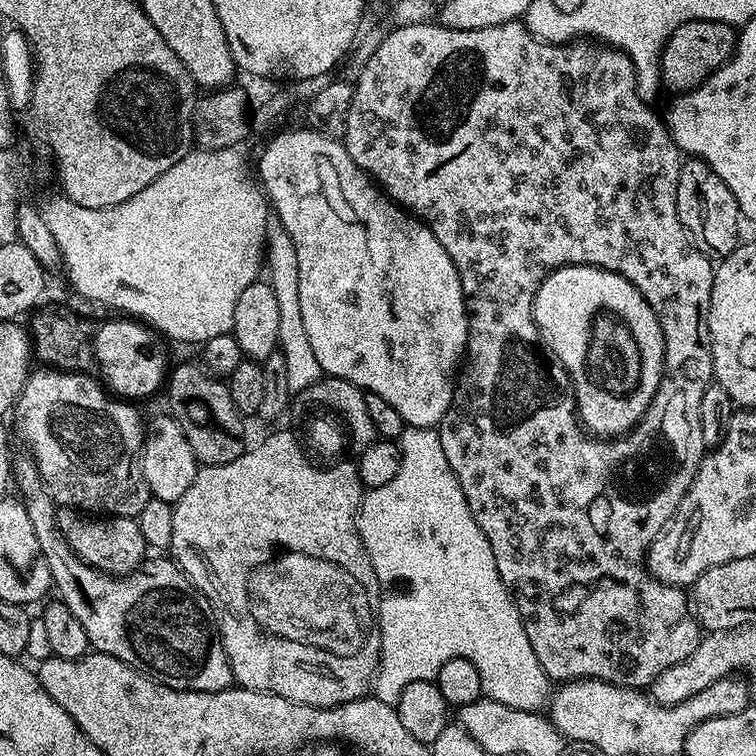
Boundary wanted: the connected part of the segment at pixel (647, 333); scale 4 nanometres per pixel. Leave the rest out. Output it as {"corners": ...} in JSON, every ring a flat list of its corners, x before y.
{"corners":[[566,264,540,283,532,303,540,339,572,379,576,415,597,438,631,432,664,377,664,335,654,310,634,285,617,272]]}

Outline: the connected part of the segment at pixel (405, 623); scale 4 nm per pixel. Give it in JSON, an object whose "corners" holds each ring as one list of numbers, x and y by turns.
{"corners":[[405,427,404,433,398,437,398,443,404,452,402,470,398,470,394,482,386,482,386,486,367,489,360,501,360,512,356,515,356,528,360,532,366,554,370,558,370,566,374,566,374,574,380,583,380,603,378,605,380,662,376,666,374,677,376,699,394,706,398,702,402,690,406,690,406,686,410,686,410,682,435,681,438,670,442,670,442,666,446,666,446,662,450,662,450,658,466,658,466,662,474,662,474,666,478,669,485,697,505,706,513,707,515,710,539,713,550,700,548,675,542,670,542,662,538,662,538,658,534,654,534,646,530,646,530,638,526,638,526,626,512,600,512,593,509,592,508,587,505,586,498,574,494,550,490,546,486,534,478,526,478,522,474,522,474,514,470,514,466,494,462,494,462,486,458,482,458,478,454,474,454,470,450,470,450,462,446,462,446,453,442,451,442,438,439,431,436,428]]}

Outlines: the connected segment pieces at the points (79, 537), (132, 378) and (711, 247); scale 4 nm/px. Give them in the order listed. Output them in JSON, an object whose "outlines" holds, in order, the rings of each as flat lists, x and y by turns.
{"outlines":[[[60,506,56,509,56,521,74,554,109,576,125,576,127,572,135,572,145,559,146,545,142,530,138,530,138,522,131,516,105,515,97,518,74,508]],[[132,318,120,319,124,320,108,320,101,328,99,325,95,329,94,351,96,364,98,365,98,372,100,368,101,374,104,375,105,381,103,380,103,383,117,397,137,402,136,400,150,395,151,392,158,391,159,388,161,391,166,380,164,352,160,349,159,342,155,340,157,337,143,323]],[[688,158,681,163,676,205,678,218,684,223,684,228,692,241,709,258,723,258,736,249,741,239,739,238,740,224,742,225,740,207,734,194,730,194,730,186,726,186,726,182,722,182,722,178,718,178,718,174,710,170,706,161]]]}

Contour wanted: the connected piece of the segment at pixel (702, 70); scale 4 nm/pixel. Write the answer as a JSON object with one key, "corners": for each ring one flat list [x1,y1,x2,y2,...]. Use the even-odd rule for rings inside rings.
{"corners":[[688,20,670,34,660,55,660,78,665,89,672,94,697,88,710,74,714,74,732,57,736,48,737,29,730,24,709,20]]}

